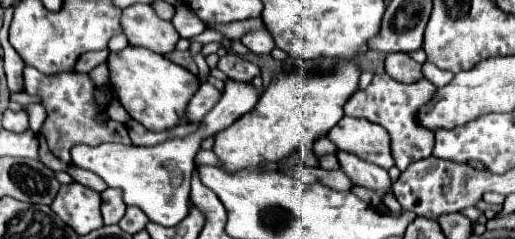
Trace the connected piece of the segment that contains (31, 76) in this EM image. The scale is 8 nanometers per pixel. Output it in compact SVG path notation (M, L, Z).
M26 67L24 69L24 85L26 85L26 93L40 95L42 105L48 109L48 119L44 121L44 127L38 133L40 161L46 167L50 167L52 171L66 171L76 183L82 183L82 185L90 187L92 191L102 193L106 189L106 183L102 183L102 179L90 175L88 171L80 171L78 167L74 167L74 163L70 159L70 147L74 147L74 143L130 145L130 137L128 137L128 131L122 123L112 121L112 119L106 119L106 121L96 119L98 111L96 111L96 103L92 97L94 85L92 85L90 77L84 73L58 73L58 75L48 77L48 75L38 73L34 67Z

